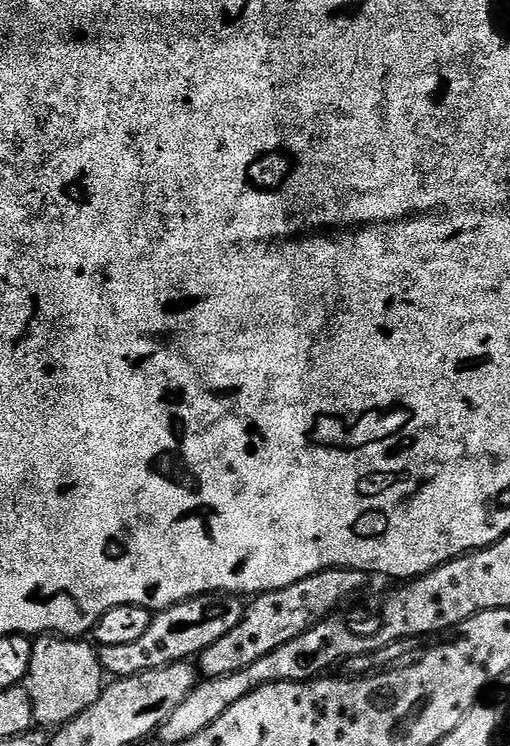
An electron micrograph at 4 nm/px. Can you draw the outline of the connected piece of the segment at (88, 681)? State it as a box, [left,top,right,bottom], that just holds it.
[26,634,106,730]

